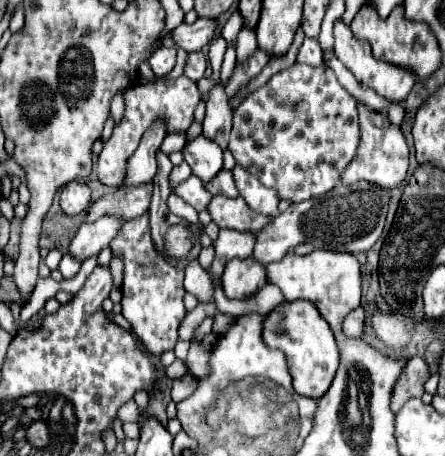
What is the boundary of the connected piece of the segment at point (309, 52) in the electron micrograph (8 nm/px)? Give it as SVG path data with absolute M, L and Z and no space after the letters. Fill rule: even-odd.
M304 39L302 47L300 47L300 53L298 53L298 63L304 63L304 65L312 65L312 67L318 67L318 65L324 65L324 59L322 59L322 49L318 45L316 39Z

